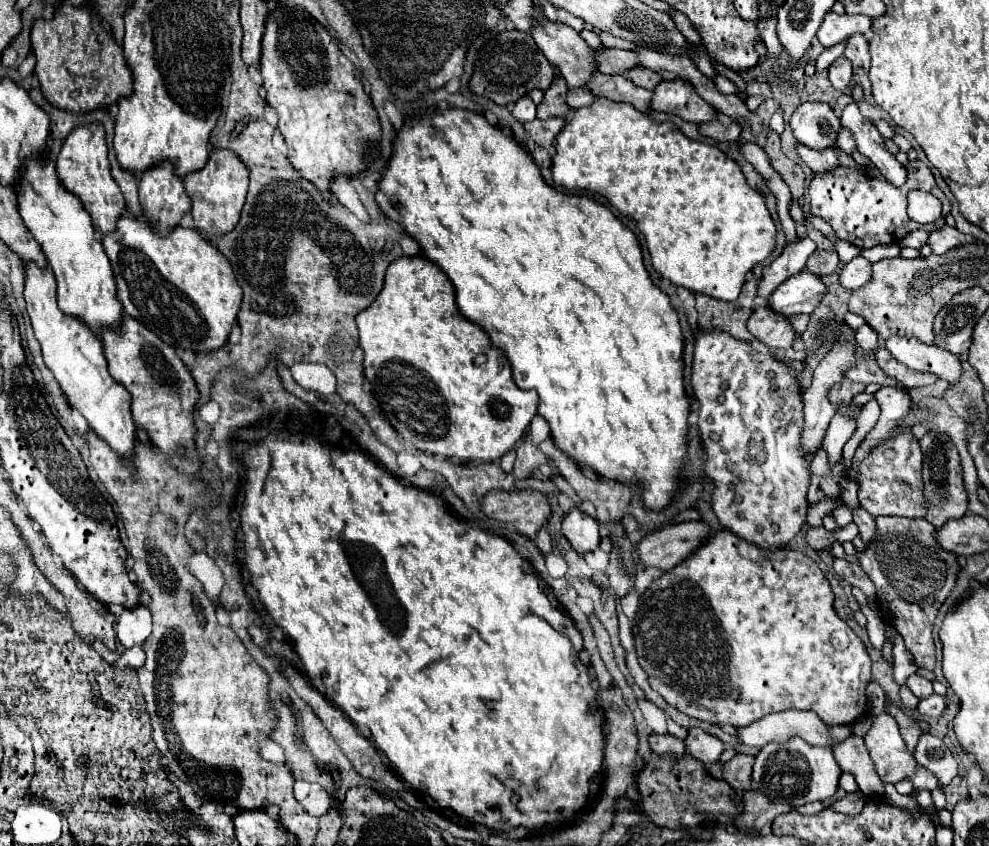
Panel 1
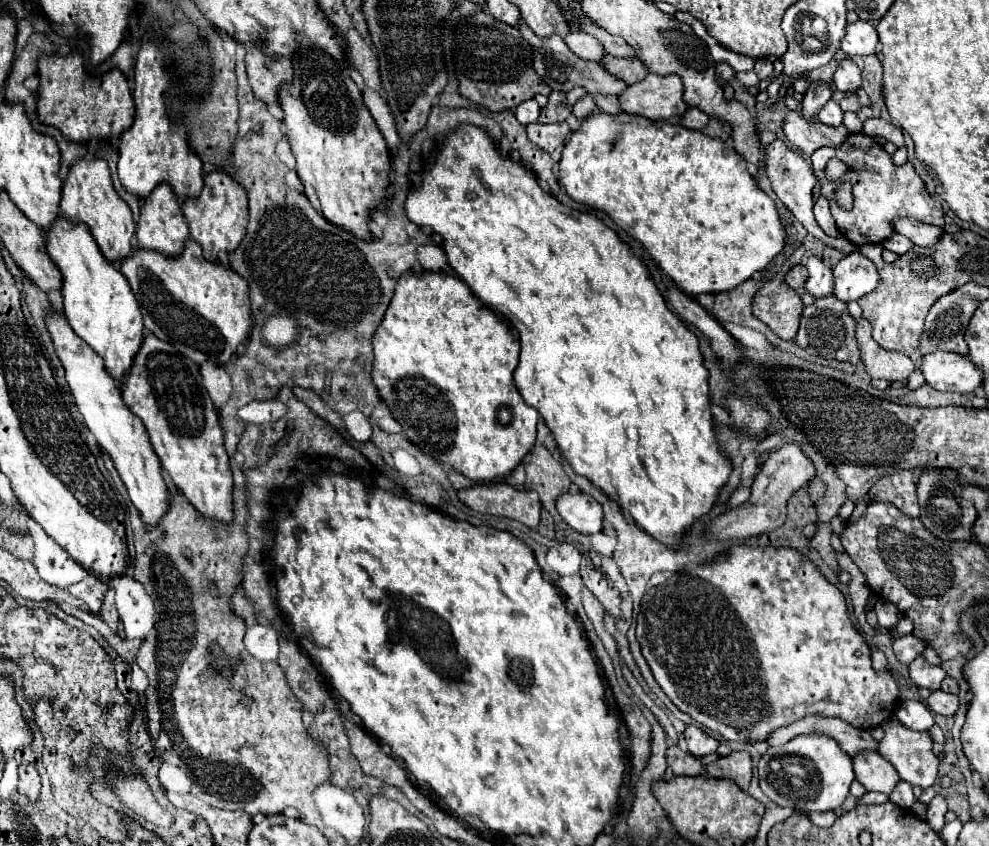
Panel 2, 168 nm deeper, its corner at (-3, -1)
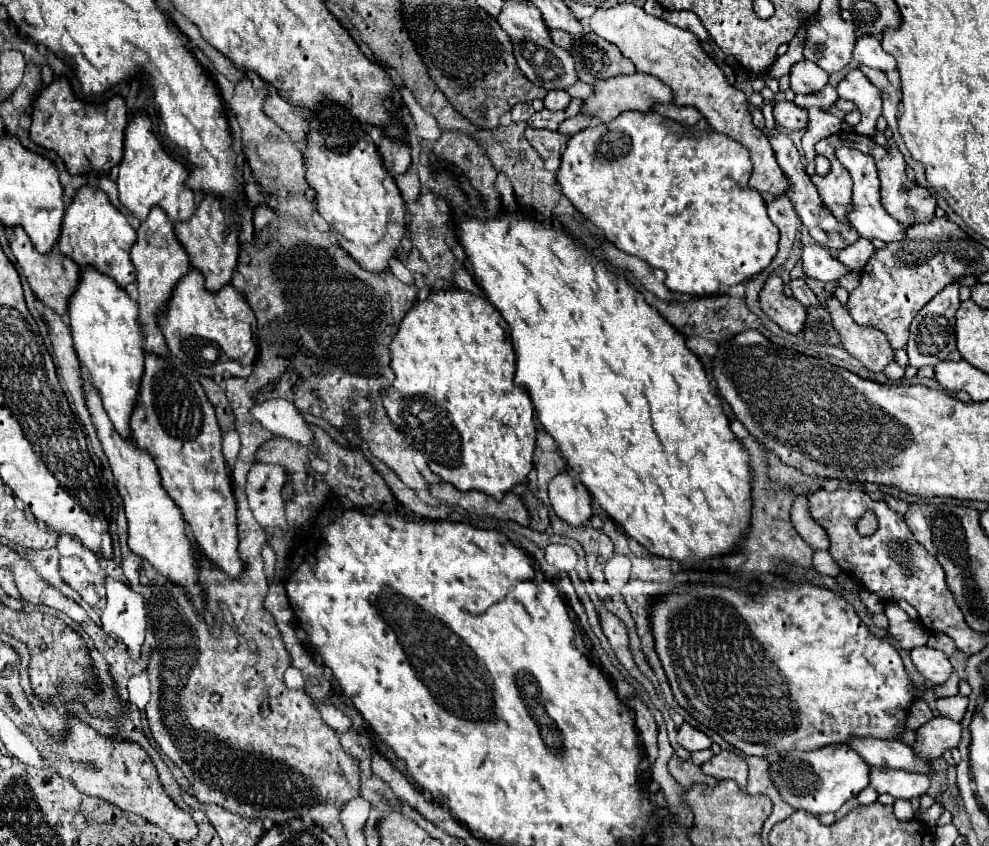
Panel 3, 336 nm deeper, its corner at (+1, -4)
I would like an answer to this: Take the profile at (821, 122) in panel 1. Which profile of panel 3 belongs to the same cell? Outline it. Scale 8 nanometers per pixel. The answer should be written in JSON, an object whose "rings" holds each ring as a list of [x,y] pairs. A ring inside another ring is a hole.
{"rings":[[[803,59],[791,67],[789,77],[791,77],[791,89],[795,93],[811,95],[819,93],[827,85],[829,75],[821,67],[815,67],[815,63]]]}

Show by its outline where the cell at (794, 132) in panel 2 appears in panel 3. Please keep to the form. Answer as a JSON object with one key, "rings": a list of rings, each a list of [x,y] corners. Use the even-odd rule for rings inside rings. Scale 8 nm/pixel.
{"rings":[[[789,101],[775,103],[773,115],[775,115],[777,125],[787,127],[789,131],[803,131],[809,125],[809,113],[801,107],[797,107],[795,103],[789,103]]]}

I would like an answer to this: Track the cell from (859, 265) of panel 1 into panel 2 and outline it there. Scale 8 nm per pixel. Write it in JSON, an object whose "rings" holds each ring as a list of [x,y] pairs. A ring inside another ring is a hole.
{"rings":[[[859,252],[847,254],[833,268],[835,272],[835,296],[843,302],[859,300],[879,284],[875,264]]]}

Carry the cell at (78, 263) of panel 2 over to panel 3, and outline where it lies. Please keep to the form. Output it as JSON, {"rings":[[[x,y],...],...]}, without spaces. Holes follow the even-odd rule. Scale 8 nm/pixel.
{"rings":[[[85,267],[79,273],[79,285],[69,299],[67,313],[77,357],[85,365],[93,387],[101,391],[101,401],[113,427],[123,437],[129,437],[131,431],[127,427],[127,415],[131,415],[131,403],[135,403],[135,395],[139,391],[145,355],[139,305],[109,275],[95,271],[95,267]]]}

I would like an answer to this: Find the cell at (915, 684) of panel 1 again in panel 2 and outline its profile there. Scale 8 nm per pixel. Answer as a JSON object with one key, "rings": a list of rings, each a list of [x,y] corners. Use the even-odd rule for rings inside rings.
{"rings":[[[917,656],[911,664],[909,664],[909,674],[911,680],[919,686],[919,688],[931,688],[931,690],[939,690],[941,680],[947,676],[947,672],[941,666],[929,664],[923,656]]]}

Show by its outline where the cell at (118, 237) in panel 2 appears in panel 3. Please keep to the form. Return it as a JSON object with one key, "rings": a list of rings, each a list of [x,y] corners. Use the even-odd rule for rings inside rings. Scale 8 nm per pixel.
{"rings":[[[85,185],[75,193],[69,207],[65,209],[57,247],[63,255],[71,257],[79,267],[91,265],[97,271],[113,277],[119,283],[119,287],[125,287],[131,281],[135,281],[135,265],[129,257],[135,239],[135,229],[127,223],[125,215],[111,205],[109,197],[101,189]]]}

